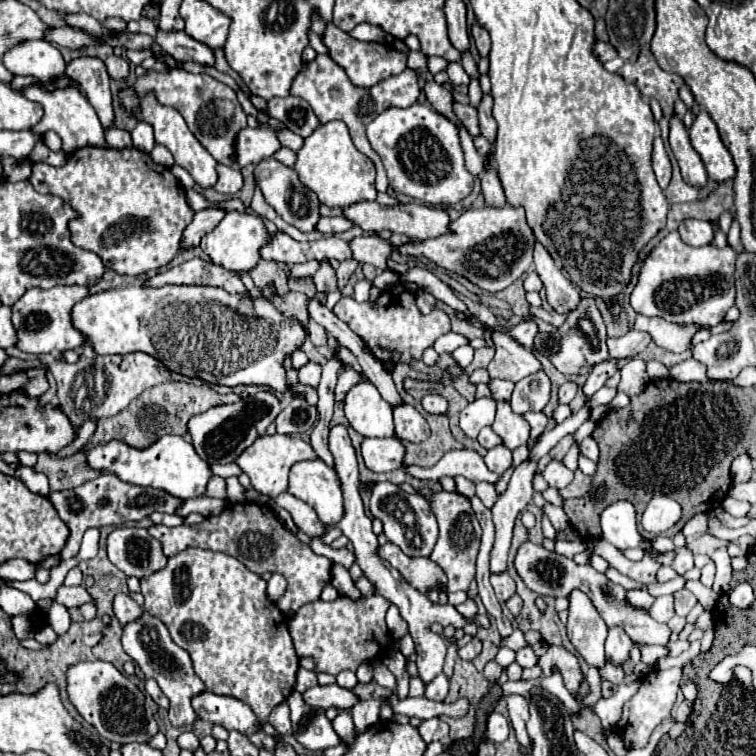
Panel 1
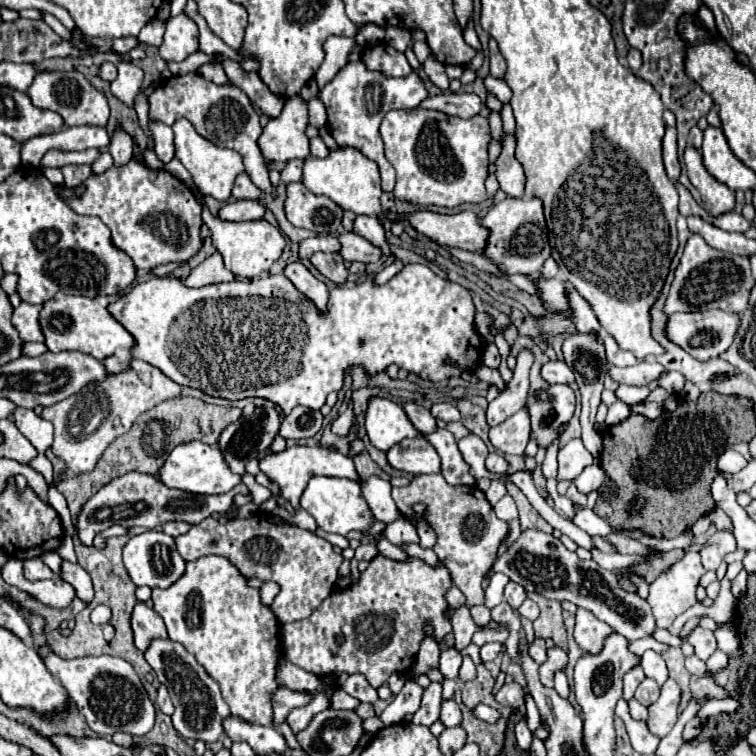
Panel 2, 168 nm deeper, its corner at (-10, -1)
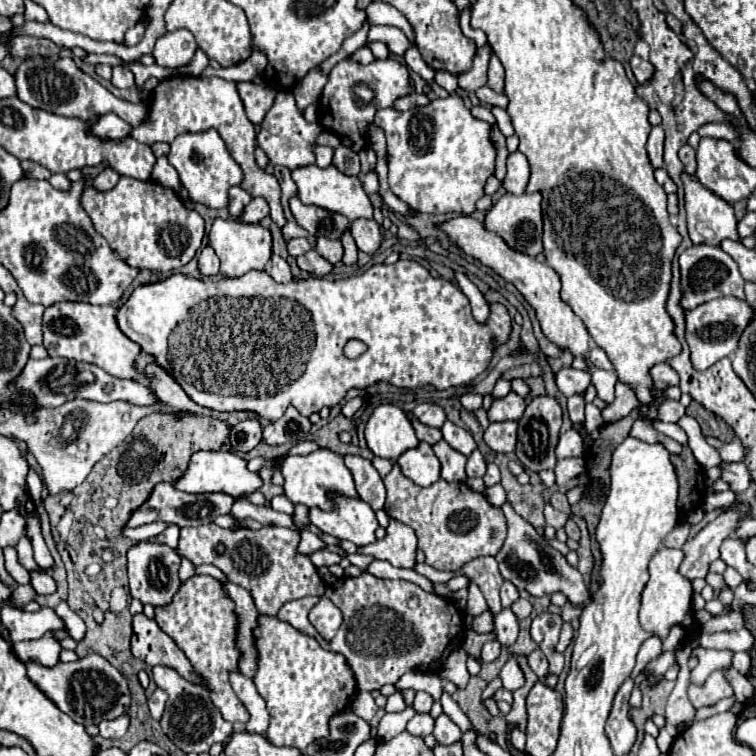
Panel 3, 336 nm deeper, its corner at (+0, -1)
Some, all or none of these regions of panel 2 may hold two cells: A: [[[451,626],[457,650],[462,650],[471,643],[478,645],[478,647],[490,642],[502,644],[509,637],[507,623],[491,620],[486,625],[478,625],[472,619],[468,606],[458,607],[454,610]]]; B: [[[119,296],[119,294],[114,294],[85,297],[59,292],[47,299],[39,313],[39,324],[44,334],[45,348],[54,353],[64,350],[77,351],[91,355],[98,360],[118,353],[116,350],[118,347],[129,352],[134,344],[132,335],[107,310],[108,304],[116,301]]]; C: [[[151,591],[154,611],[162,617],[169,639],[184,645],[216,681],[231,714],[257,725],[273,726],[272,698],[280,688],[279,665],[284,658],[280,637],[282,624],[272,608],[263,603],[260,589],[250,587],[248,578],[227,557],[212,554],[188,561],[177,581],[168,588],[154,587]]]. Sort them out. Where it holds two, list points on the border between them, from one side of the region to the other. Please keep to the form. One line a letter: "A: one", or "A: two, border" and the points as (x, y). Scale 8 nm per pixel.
A: two, border (507, 628), (484, 628), (478, 630), (471, 637), (471, 642)
B: one
C: one

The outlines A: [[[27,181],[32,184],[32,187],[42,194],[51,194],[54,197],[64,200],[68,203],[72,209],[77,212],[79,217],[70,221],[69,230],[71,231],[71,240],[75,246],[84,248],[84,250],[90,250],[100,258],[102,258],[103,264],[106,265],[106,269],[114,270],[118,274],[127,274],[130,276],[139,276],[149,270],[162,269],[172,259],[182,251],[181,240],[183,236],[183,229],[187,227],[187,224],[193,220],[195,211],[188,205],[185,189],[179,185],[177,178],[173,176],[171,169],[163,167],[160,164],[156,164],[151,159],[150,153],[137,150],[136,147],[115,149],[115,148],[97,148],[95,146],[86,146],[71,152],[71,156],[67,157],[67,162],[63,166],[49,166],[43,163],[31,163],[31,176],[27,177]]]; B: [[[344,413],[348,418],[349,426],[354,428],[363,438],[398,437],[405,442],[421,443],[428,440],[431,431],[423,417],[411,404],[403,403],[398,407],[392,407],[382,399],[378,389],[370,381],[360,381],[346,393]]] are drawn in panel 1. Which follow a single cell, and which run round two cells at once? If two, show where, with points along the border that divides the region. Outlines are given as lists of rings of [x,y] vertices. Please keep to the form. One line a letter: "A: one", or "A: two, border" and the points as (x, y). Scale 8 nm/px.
A: one
B: two, border (393, 407), (392, 420), (395, 436)

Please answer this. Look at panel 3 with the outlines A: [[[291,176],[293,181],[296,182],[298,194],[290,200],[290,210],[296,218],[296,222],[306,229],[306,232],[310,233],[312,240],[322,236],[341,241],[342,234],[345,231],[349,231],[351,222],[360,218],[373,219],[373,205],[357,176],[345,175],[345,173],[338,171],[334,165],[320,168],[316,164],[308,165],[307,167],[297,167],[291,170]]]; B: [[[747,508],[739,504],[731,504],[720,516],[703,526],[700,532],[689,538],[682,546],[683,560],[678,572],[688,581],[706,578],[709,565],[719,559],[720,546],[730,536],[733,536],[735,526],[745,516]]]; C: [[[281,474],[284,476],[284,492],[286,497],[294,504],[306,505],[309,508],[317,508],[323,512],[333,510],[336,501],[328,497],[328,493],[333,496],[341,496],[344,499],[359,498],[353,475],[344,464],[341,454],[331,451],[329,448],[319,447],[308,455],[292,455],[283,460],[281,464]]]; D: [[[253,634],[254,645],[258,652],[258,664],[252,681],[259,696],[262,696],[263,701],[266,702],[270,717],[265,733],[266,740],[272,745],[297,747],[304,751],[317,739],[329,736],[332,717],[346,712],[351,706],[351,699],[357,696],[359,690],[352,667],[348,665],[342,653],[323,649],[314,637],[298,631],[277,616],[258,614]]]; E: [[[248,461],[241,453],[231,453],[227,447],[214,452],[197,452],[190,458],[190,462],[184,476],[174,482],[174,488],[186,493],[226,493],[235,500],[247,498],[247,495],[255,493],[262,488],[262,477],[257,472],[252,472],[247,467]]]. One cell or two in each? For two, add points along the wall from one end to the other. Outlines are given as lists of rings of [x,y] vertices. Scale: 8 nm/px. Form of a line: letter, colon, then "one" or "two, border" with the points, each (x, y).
A: two, border (297, 195), (305, 204), (312, 204), (331, 212), (343, 214), (350, 222)
B: one
C: one
D: one
E: one

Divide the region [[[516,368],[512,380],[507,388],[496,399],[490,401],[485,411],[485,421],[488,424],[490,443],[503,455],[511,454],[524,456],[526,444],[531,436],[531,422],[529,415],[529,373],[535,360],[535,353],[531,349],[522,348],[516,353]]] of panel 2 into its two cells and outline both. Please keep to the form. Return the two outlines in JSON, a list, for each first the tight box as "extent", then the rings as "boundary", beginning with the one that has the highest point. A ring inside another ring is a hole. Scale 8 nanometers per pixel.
[{"extent":[485,348,535,428],"boundary":[[[522,348],[516,353],[516,368],[507,388],[496,399],[490,401],[485,411],[485,421],[489,428],[497,427],[515,415],[519,409],[529,403],[529,373],[535,360],[531,349]]]},{"extent":[489,403,531,456],"boundary":[[[529,403],[511,415],[507,421],[489,430],[490,443],[503,455],[524,456],[531,436]]]}]

